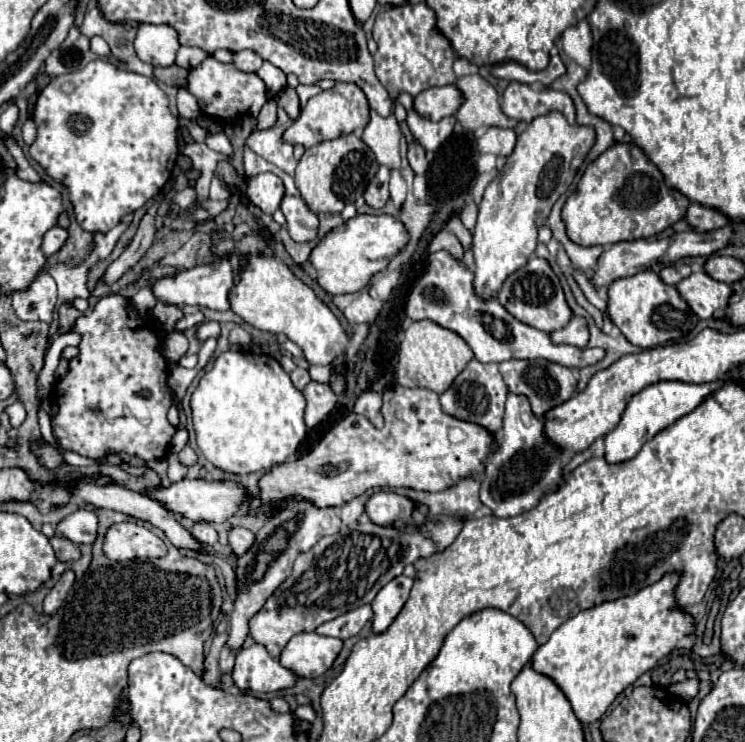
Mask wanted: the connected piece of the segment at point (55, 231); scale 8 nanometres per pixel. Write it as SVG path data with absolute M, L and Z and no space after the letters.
M61 226L51 228L51 230L45 234L45 240L43 240L43 252L45 252L47 256L53 256L53 254L67 242L67 238L69 238L69 232L67 232L65 228L61 228Z

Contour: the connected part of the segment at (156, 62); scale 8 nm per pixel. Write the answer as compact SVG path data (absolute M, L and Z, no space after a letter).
M167 24L139 26L135 38L135 52L143 62L151 66L173 66L177 50L179 50L179 40L177 32L171 26Z

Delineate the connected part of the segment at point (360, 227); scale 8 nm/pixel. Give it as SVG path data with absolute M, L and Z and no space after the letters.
M361 214L331 230L311 252L311 266L317 270L317 282L329 294L347 294L365 288L373 274L387 264L409 242L409 232L401 220L391 214Z

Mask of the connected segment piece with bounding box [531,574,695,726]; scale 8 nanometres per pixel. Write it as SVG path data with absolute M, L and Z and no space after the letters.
M669 574L657 584L643 588L635 596L627 596L615 602L605 602L601 606L595 606L593 610L583 610L577 616L569 618L565 624L561 624L549 640L539 646L539 650L531 658L531 668L539 674L549 676L561 692L567 696L575 716L581 724L591 724L599 720L609 704L615 700L617 694L621 694L627 686L631 686L641 674L657 666L657 660L667 656L669 652L677 648L691 648L695 642L695 624L689 614L683 614L681 610L673 608L673 590L677 584L677 576Z

